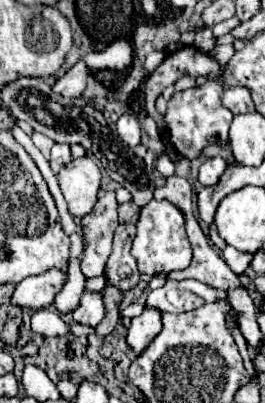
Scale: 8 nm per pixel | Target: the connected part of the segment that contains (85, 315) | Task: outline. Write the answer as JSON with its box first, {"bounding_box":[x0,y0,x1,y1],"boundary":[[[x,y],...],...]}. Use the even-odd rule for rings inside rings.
{"bounding_box":[72,293,104,327],"boundary":[[[82,293],[80,307],[72,313],[72,319],[80,325],[96,327],[104,317],[104,301],[102,293]]]}

